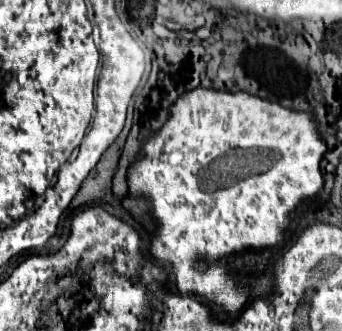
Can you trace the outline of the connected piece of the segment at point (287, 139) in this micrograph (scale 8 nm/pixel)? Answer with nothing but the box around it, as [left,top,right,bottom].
[128,89,326,315]

